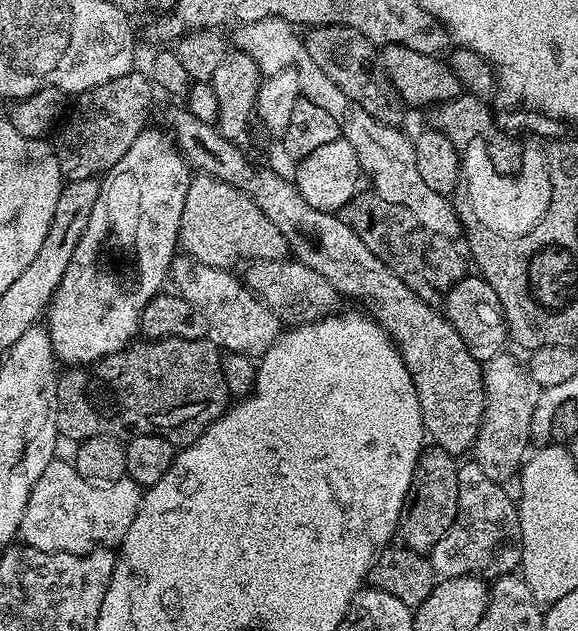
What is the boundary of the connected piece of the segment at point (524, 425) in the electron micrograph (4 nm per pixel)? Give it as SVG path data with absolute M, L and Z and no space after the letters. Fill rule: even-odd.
M508 352L497 354L484 363L485 411L477 440L471 451L472 461L483 468L485 475L496 482L509 484L518 477L523 459L530 453L531 416L537 407L538 387L529 377L526 367L521 366Z

